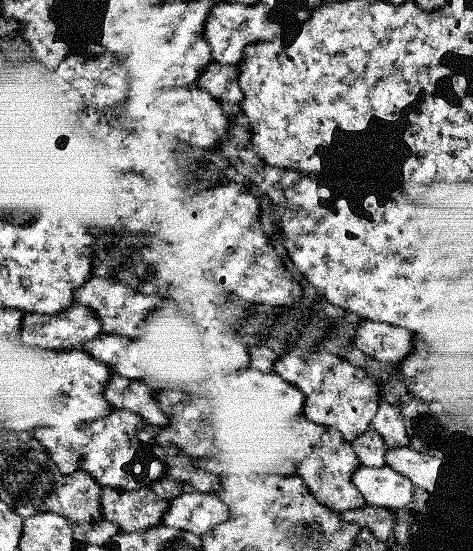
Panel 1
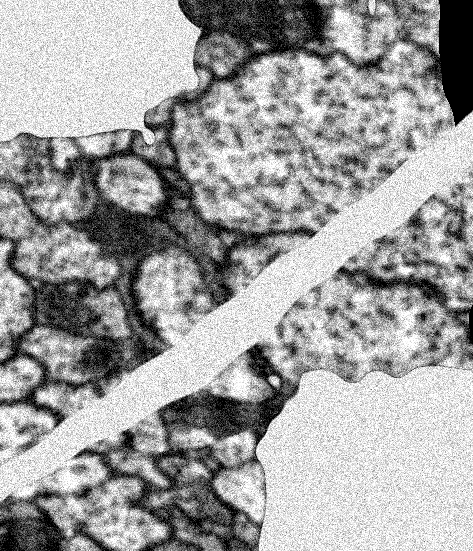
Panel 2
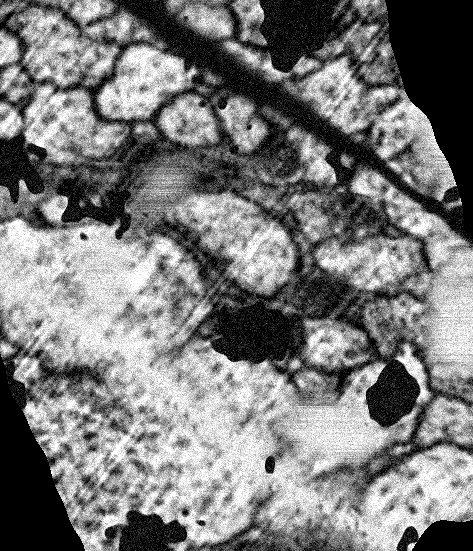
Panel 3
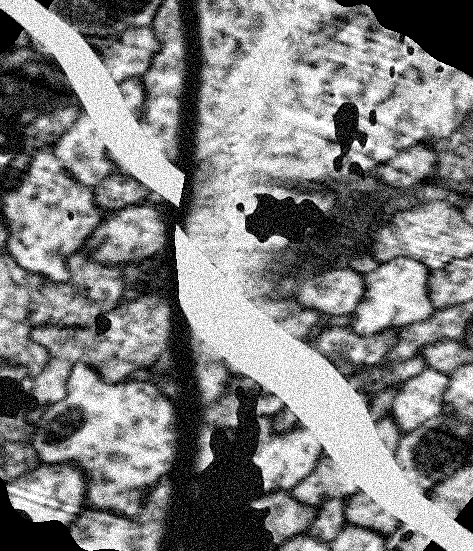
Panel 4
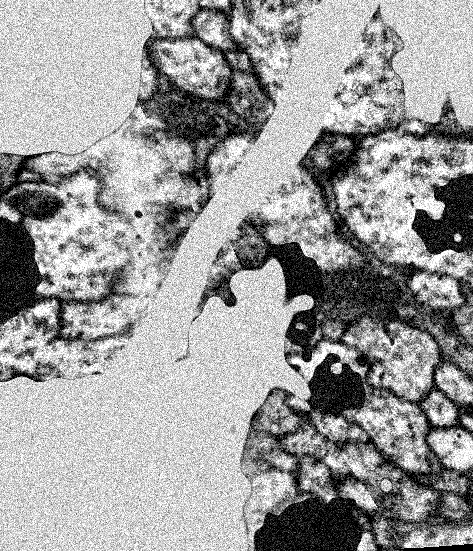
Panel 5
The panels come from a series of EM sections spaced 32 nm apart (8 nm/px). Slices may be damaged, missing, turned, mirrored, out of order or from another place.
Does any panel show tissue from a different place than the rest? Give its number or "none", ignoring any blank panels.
none

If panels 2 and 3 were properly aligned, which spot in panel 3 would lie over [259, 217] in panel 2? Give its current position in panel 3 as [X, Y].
[194, 359]

